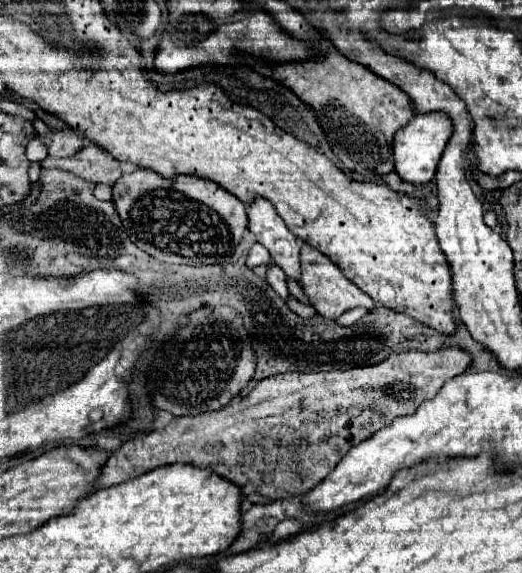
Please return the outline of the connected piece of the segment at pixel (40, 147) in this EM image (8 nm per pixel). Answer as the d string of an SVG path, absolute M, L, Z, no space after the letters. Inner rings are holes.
M35 137L35 139L29 141L29 145L27 145L27 157L31 161L43 161L47 157L47 147L45 147L45 143L39 137Z

